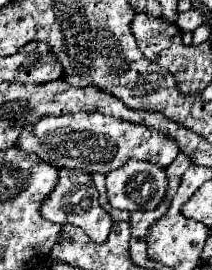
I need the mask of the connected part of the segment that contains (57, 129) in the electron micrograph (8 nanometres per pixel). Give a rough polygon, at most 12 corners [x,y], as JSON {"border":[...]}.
{"border":[[101,113],[45,117],[17,147],[59,169],[165,169],[161,131]]}

